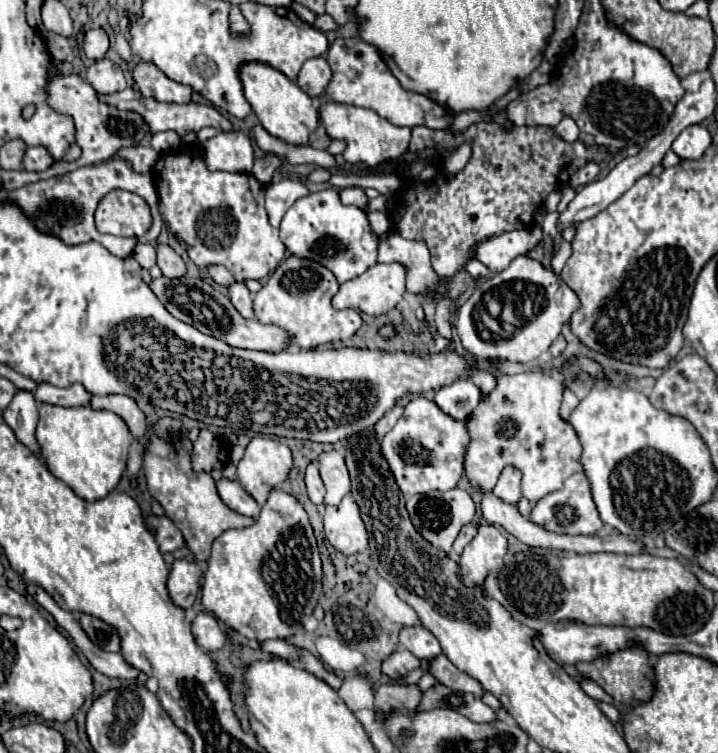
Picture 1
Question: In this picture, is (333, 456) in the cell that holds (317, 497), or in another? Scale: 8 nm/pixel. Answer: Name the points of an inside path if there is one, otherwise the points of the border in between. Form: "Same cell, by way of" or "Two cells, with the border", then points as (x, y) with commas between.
Two cells, with the border (315, 462), (315, 464), (319, 464), (319, 472), (322, 476), (322, 481), (326, 488), (326, 494), (323, 503)

